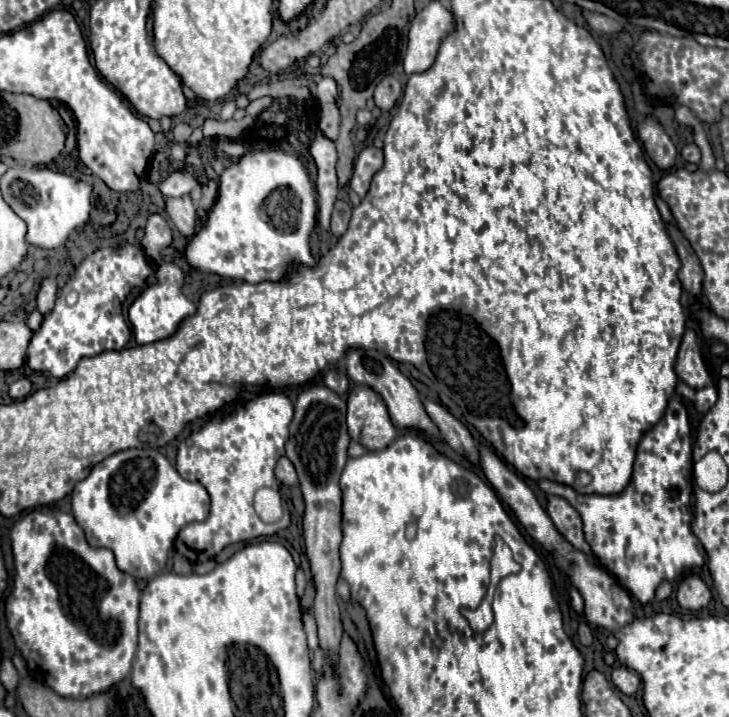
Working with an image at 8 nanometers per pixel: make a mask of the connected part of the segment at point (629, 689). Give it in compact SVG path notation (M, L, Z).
M615 666L611 672L611 680L627 696L633 696L641 684L639 674L635 670L629 670L627 666Z

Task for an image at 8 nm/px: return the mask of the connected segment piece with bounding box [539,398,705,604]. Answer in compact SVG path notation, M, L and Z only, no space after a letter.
M671 398L665 416L641 438L635 468L629 486L621 494L611 496L579 496L571 486L557 484L553 480L539 480L539 488L545 494L557 494L565 498L581 516L585 540L589 542L597 562L617 578L617 582L641 604L647 604L653 596L657 586L663 580L675 582L683 574L689 576L691 570L701 568L705 564L703 552L699 548L699 540L691 530L693 522L693 438L689 416L679 398Z

